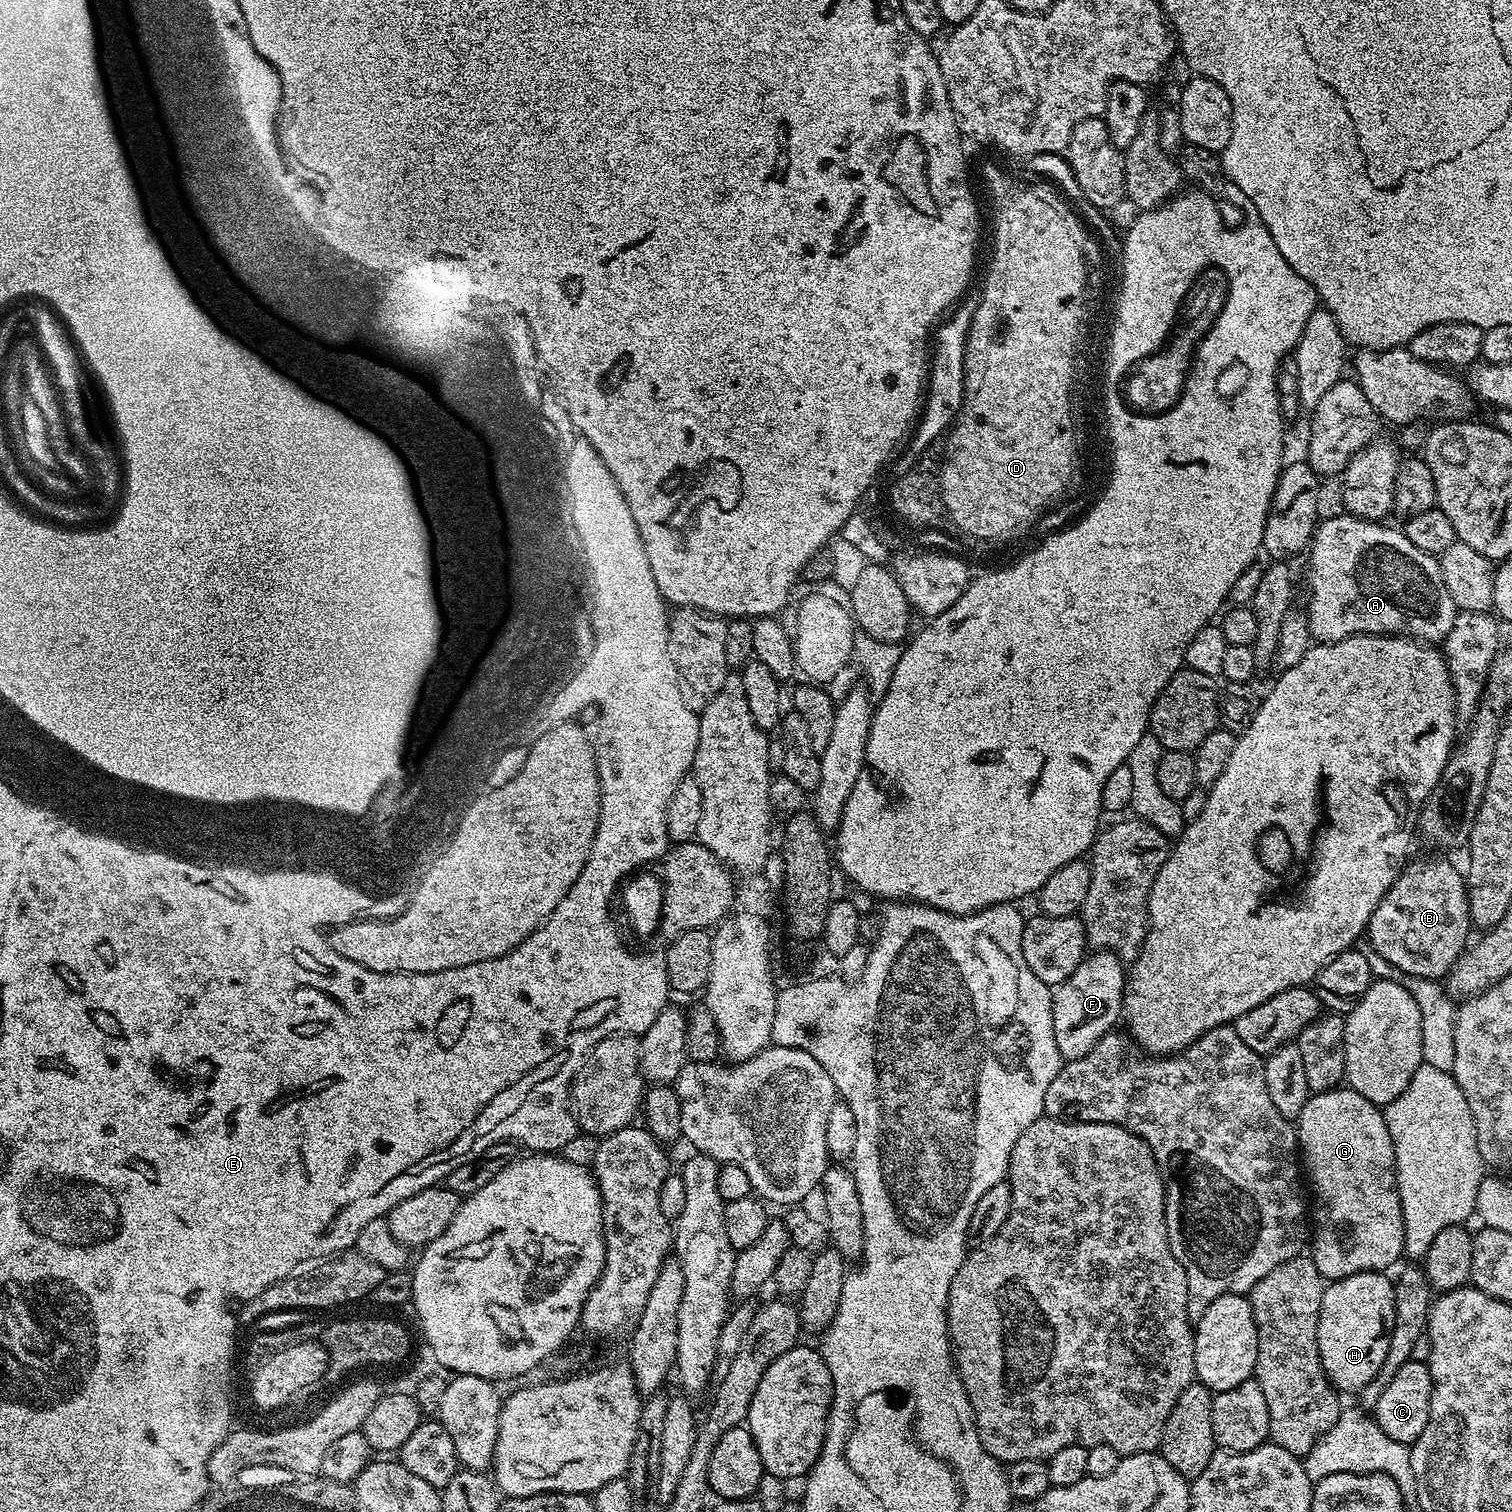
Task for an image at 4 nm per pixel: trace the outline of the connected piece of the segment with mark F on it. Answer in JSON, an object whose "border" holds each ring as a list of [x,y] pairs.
{"border":[[[1092,950],[1066,982],[1055,985],[1052,994],[1054,1042],[1058,1042],[1061,1061],[1077,1060],[1090,1054],[1096,1043],[1117,1027],[1124,1006],[1125,983],[1125,961],[1119,960],[1113,952]]]}

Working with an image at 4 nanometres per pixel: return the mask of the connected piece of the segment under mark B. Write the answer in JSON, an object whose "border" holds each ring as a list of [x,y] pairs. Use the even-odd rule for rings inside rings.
{"border":[[[1409,859],[1400,870],[1399,878],[1386,890],[1382,902],[1374,906],[1366,929],[1366,941],[1392,968],[1404,972],[1405,977],[1443,981],[1458,958],[1469,947],[1468,931],[1474,925],[1468,913],[1468,885],[1463,871],[1460,872],[1448,860]]]}

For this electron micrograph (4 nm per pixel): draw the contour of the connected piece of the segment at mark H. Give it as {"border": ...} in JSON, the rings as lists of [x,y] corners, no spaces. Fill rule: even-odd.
{"border":[[[1359,1272],[1358,1274],[1350,1274],[1341,1280],[1331,1281],[1325,1287],[1322,1294],[1322,1310],[1318,1314],[1318,1354],[1320,1355],[1320,1365],[1322,1370],[1328,1375],[1328,1380],[1336,1389],[1337,1393],[1352,1392],[1359,1394],[1362,1389],[1372,1381],[1374,1374],[1378,1374],[1378,1370],[1382,1370],[1382,1362],[1386,1362],[1386,1350],[1390,1350],[1390,1334],[1394,1326],[1394,1302],[1396,1301],[1396,1285],[1393,1277],[1384,1272]]]}

